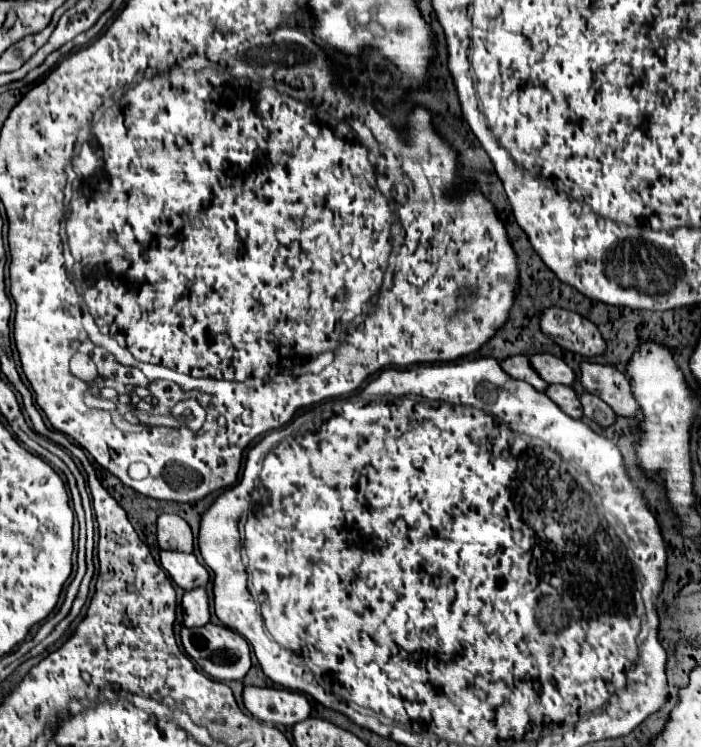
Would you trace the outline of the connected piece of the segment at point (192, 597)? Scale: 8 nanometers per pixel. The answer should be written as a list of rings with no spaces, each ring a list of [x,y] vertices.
[[[202,587],[190,589],[182,597],[182,619],[186,627],[202,627],[210,621],[208,595]]]

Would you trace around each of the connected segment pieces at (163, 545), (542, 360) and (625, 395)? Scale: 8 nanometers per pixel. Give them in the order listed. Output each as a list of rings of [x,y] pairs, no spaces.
[[[160,515],[156,537],[160,549],[176,549],[184,553],[194,551],[194,537],[190,525],[178,515]]]
[[[536,353],[528,355],[528,361],[532,369],[546,381],[546,383],[560,383],[560,385],[572,385],[574,371],[558,357],[548,353]]]
[[[580,363],[580,383],[582,387],[598,395],[604,403],[608,403],[616,415],[632,417],[638,411],[636,399],[630,393],[630,383],[618,369],[600,363]]]

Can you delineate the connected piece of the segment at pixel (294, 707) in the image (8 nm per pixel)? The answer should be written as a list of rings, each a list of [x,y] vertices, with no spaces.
[[[245,686],[242,701],[256,719],[278,725],[296,725],[312,711],[306,695],[282,687]]]

